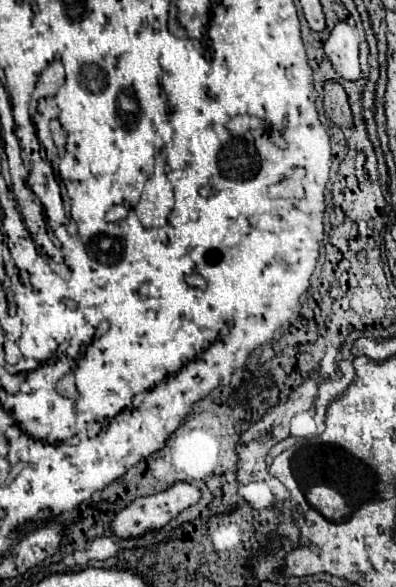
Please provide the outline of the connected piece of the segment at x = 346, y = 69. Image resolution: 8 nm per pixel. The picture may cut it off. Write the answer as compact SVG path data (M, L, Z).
M336 22L328 40L324 42L324 52L332 62L334 70L346 78L356 80L360 78L360 64L358 64L358 38L354 36L352 28L346 22Z

